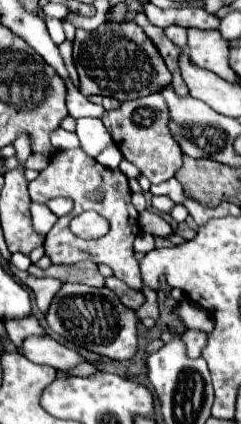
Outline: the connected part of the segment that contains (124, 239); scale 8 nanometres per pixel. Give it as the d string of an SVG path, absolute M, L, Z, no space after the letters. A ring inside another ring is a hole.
M81 149L61 151L57 155L57 159L53 159L49 163L49 167L43 169L39 173L39 177L29 183L29 195L31 195L32 201L41 204L46 204L57 197L69 197L75 203L73 211L69 215L61 217L45 237L43 247L45 247L45 253L49 255L51 263L55 263L55 265L73 265L79 261L105 263L113 269L115 277L119 277L133 289L141 289L143 281L139 275L139 261L135 259L135 251L133 251L133 241L137 237L139 227L135 223L131 207L127 205L127 199L131 199L131 189L127 185L127 177L119 169L103 167L95 159L87 157ZM93 195L101 195L101 199L93 199ZM83 211L97 211L99 215L103 215L111 225L109 233L97 241L77 239L69 231L69 221Z

